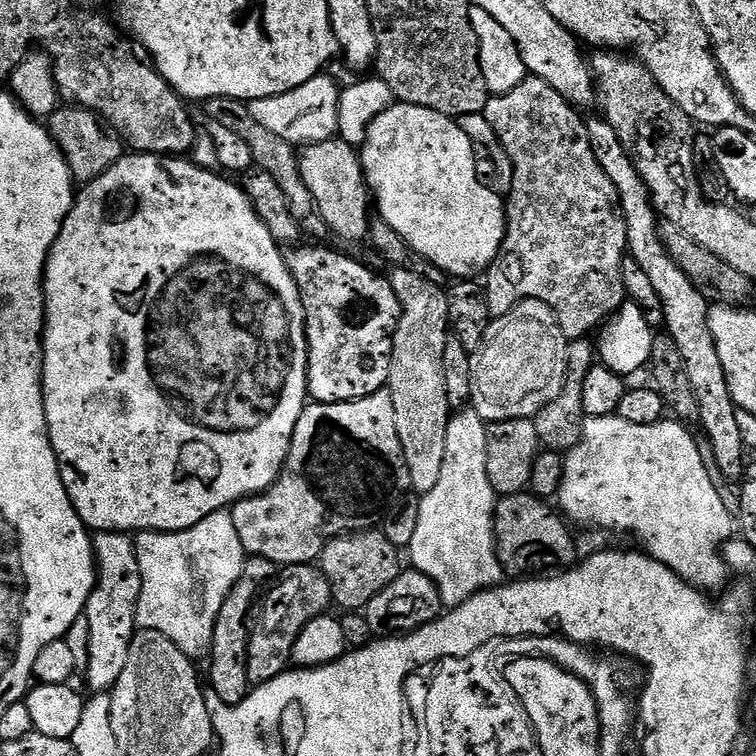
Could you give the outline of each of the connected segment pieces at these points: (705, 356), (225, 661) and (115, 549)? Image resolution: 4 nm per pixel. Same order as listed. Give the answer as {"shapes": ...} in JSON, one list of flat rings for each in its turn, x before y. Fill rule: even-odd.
{"shapes":[[[587,115,585,124,587,133,590,137,591,150,594,153,595,161,598,162,606,176,610,178,615,188,618,190,620,205,622,206,623,220,626,222,626,234,629,257,638,262,638,266,642,266,642,270,649,275,650,282,653,283,654,290,657,291,659,302,663,306,664,328,666,334,674,338,675,345,681,351,682,360,686,365,686,374,689,375,691,390,698,399,699,408,699,427,702,426,705,439,714,450,714,458,716,464,724,476,725,481,739,481,746,471,746,459,744,454,747,453,747,447,744,445,742,432,738,425,738,416,736,414,737,407,733,402,732,395,729,392,728,379,722,367,720,357,718,357,717,344,714,342,713,335,710,333,709,314,711,312,710,302,705,298,697,287,690,282,690,278,686,277,684,271,669,256,668,249,665,247,662,239,662,230,660,227,660,218,656,209,652,205,652,195,649,188,645,184,645,180,638,174,637,168,633,166,632,160,626,154,625,147,618,139,618,134,614,128,604,120,601,115]],[[248,556,242,566,242,574,238,574,238,582,234,582,230,594,226,594,226,602,222,602,222,610,218,610,218,618,214,626,214,638,212,639,212,651,210,659,207,661,207,664,209,663,209,681,207,680,207,683,210,685,210,691,218,694,218,698,222,698,222,702,227,704,242,702,248,697,249,691,253,687,250,682,250,674,246,674,248,634,250,631,248,611,251,610,256,595,258,595,258,600,261,593,269,587,270,581,277,575,277,572,278,565,274,562,270,562,266,558]],[[123,532,95,533,92,548,96,552,96,588,90,594,84,615,90,626,88,643,88,684,93,693,107,693,122,678,132,637,138,631,136,607,142,590,142,574,138,570,136,541]]]}

